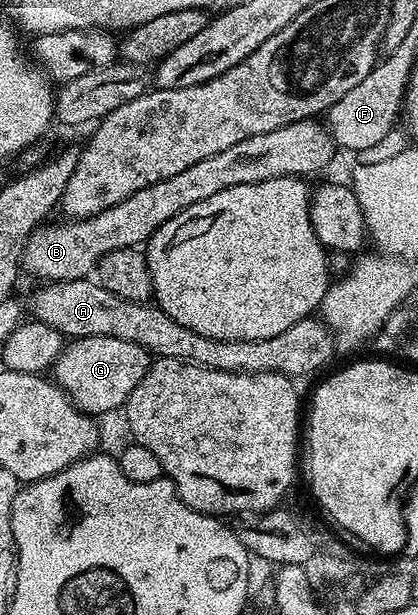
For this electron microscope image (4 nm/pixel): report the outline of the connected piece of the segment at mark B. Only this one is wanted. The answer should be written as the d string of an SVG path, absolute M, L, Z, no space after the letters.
M316 118L300 119L291 125L271 129L271 133L247 137L247 141L239 141L239 145L223 149L223 153L215 153L215 157L198 161L191 165L191 169L183 169L183 173L175 173L175 177L167 181L159 181L155 185L147 185L147 189L139 189L139 193L131 193L131 197L119 201L119 205L111 209L103 209L103 213L98 215L61 223L49 221L36 227L25 246L24 270L38 275L41 281L51 283L83 279L107 253L148 244L149 238L163 224L171 221L171 217L214 193L231 189L231 185L247 185L288 175L310 177L316 171L323 170L332 161L335 152L328 126L317 122L321 121Z

